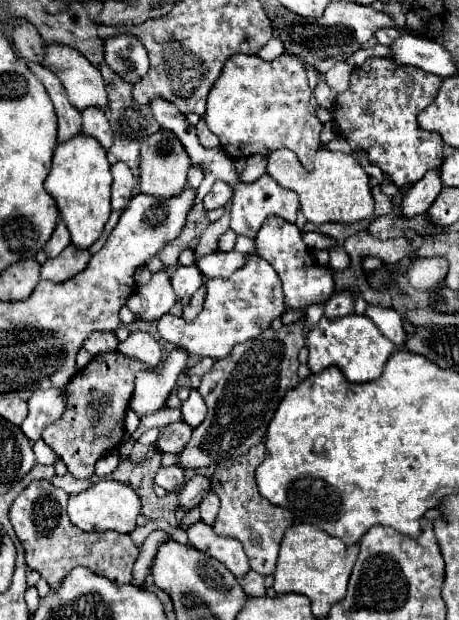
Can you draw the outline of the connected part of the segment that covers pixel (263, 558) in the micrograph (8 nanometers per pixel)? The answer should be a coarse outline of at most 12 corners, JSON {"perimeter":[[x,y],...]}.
{"perimeter":[[265,444],[223,460],[211,476],[221,498],[213,524],[237,538],[251,570],[271,576],[293,514],[259,494]]}

